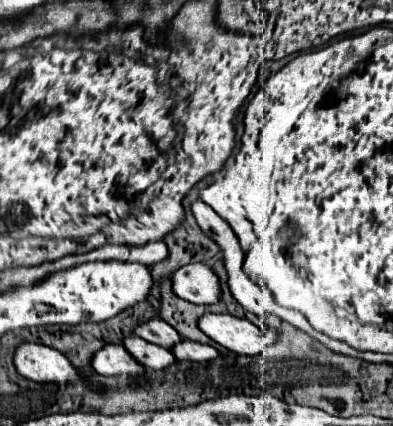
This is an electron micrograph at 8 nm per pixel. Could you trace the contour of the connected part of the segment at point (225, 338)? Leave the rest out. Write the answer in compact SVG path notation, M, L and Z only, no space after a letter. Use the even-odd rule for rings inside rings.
M205 315L199 321L205 335L209 335L219 345L227 347L239 355L259 355L265 347L273 345L279 339L277 329L259 329L247 319L233 315Z

